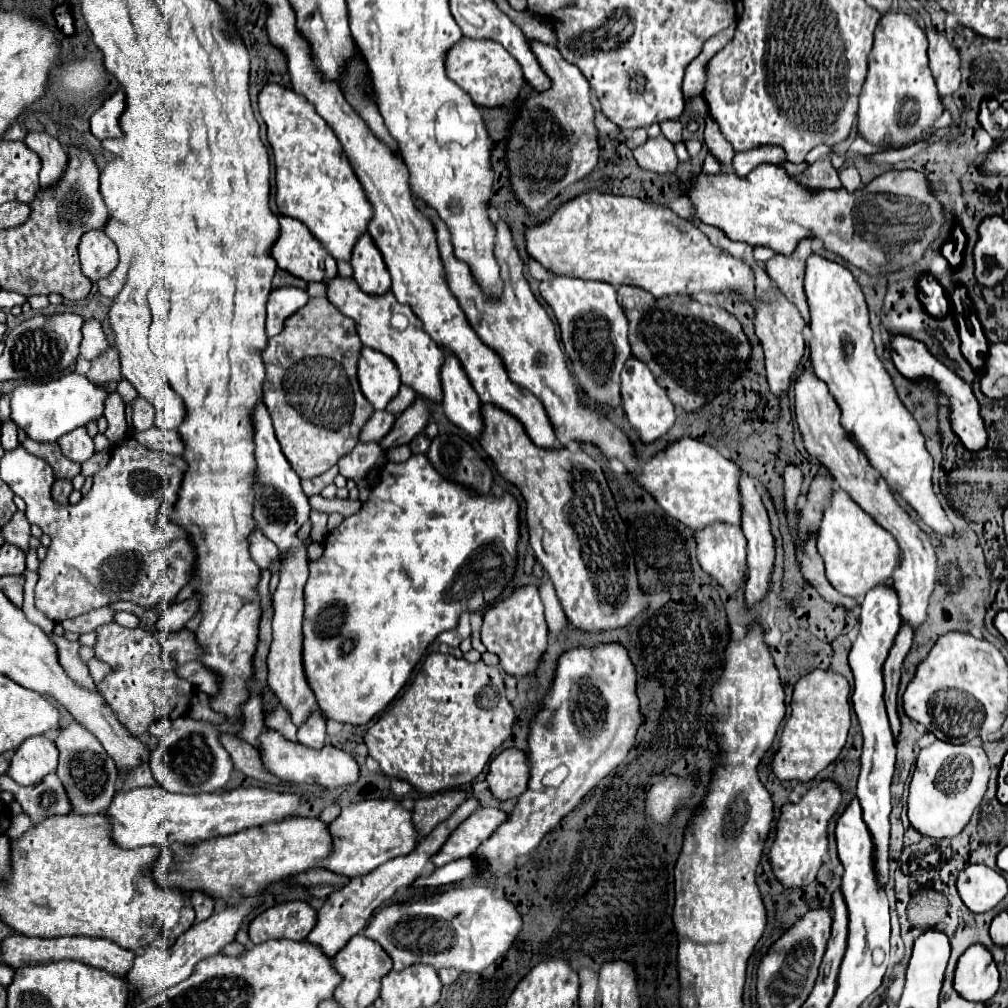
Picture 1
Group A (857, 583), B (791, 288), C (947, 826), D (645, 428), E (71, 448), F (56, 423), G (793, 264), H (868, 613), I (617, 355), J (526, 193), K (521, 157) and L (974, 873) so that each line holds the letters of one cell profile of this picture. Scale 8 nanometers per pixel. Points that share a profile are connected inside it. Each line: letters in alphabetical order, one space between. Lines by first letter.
A
B G
C
D
E
F
H
I
J K
L

